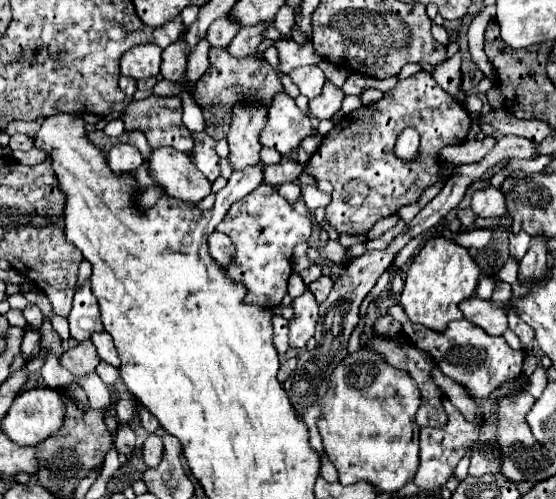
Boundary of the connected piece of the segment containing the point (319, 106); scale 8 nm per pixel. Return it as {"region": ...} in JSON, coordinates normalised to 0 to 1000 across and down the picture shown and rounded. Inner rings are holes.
{"region":[[[586,164],[579,176],[579,188],[561,196],[554,208],[558,232],[568,240],[594,240],[612,220],[615,200],[619,200],[619,184],[604,176],[597,164]]]}

